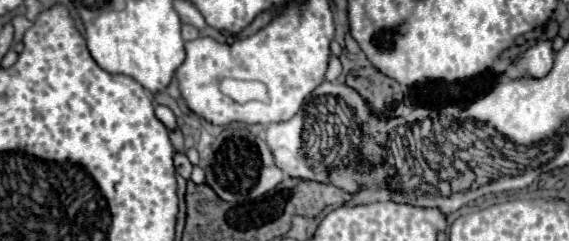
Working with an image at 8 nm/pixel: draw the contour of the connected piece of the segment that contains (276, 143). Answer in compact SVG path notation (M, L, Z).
M296 113L290 121L284 121L284 123L272 123L266 129L266 143L272 151L274 163L290 177L298 177L298 179L304 179L304 181L318 181L318 183L328 185L328 179L332 179L332 177L326 177L324 171L316 171L314 167L310 167L306 157L300 155L300 151L302 151L302 131L304 131L304 113Z

